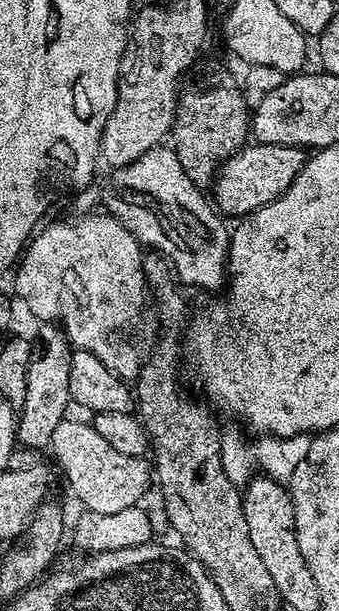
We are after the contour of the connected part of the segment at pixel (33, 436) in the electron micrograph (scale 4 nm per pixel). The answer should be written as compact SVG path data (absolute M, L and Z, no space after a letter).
M42 327L38 338L33 338L28 355L28 375L26 376L26 394L24 403L17 410L17 444L27 445L30 449L46 449L52 435L60 422L68 417L66 408L71 408L70 388L68 387L68 371L70 370L70 354L72 346L66 340L66 334L58 327Z

